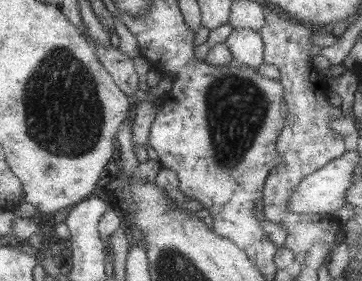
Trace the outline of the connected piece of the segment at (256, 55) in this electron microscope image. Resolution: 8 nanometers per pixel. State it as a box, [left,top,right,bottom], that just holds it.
[223,29,263,68]

